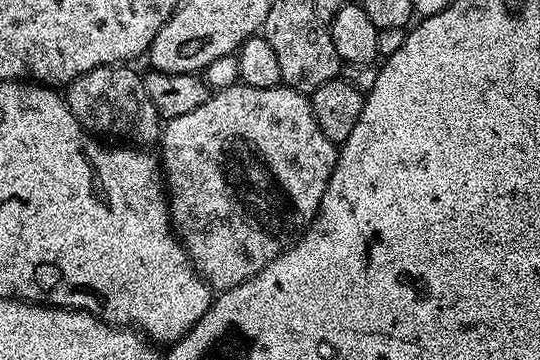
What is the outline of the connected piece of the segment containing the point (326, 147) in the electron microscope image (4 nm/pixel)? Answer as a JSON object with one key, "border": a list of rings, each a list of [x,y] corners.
{"border":[[[245,85],[226,87],[222,91],[214,91],[200,109],[192,109],[192,113],[184,113],[184,117],[172,117],[165,120],[160,136],[160,170],[164,176],[164,190],[168,196],[170,209],[170,226],[173,227],[178,240],[186,250],[186,255],[198,270],[202,280],[210,286],[211,292],[221,293],[248,281],[260,269],[269,265],[281,251],[285,251],[310,227],[320,209],[320,201],[324,197],[324,189],[328,189],[328,181],[332,177],[332,169],[338,160],[339,148],[324,133],[320,133],[320,125],[316,125],[316,117],[312,113],[309,98],[303,92],[293,91],[291,87],[279,85],[268,89],[256,89]]]}

